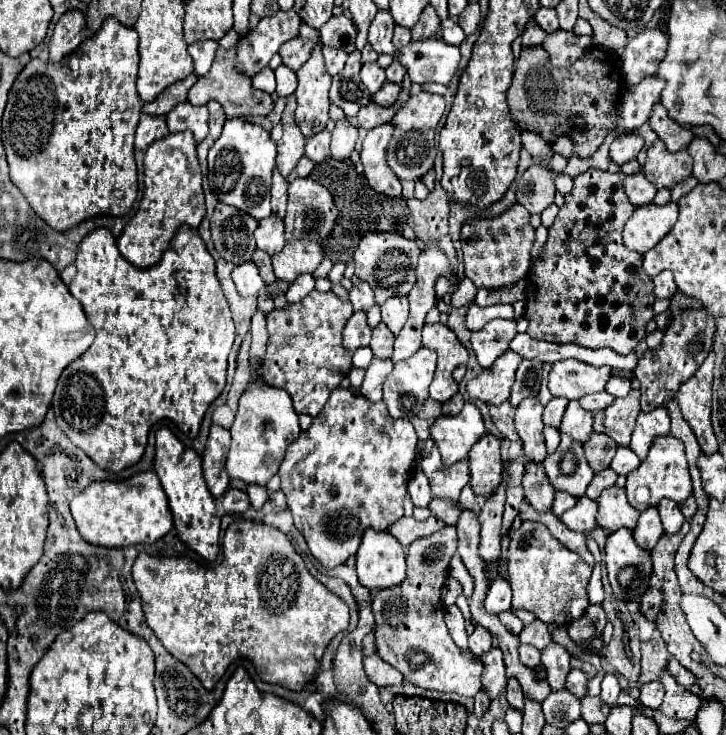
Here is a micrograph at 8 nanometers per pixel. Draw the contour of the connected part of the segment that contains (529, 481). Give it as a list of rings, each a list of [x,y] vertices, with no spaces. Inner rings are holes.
[[[527,463],[525,475],[523,475],[523,491],[525,491],[525,499],[533,505],[533,509],[537,509],[537,511],[551,509],[555,489],[549,483],[541,465]]]

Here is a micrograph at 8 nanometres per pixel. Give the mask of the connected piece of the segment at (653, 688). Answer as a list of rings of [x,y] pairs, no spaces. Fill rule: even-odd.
[[[661,681],[645,683],[645,685],[641,687],[641,697],[639,697],[639,701],[641,701],[643,707],[659,709],[661,703],[663,703],[663,685],[661,685]]]

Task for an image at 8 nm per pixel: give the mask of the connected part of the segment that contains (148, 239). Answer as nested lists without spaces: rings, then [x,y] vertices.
[[[189,131],[169,133],[161,141],[153,141],[145,151],[145,189],[133,219],[123,227],[117,239],[119,253],[135,267],[157,265],[163,251],[167,249],[171,237],[181,225],[197,229],[205,217],[205,197],[201,189],[201,171],[195,153],[195,137]]]

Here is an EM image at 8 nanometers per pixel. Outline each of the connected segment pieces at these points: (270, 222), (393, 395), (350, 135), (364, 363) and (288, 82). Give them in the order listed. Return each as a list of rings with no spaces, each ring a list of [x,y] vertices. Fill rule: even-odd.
[[[271,215],[269,219],[259,221],[259,227],[255,229],[255,239],[257,239],[257,249],[265,251],[267,255],[277,255],[285,247],[283,239],[283,221]]]
[[[421,347],[413,357],[395,363],[383,383],[383,401],[393,419],[415,417],[425,399],[435,373],[435,353]]]
[[[347,119],[337,121],[333,129],[333,141],[331,141],[331,155],[337,161],[349,159],[357,145],[357,127],[353,127]]]
[[[363,347],[363,349],[357,349],[357,353],[353,355],[353,367],[361,367],[361,369],[367,369],[369,363],[371,363],[373,355],[371,355],[371,349],[369,347]]]
[[[279,65],[275,69],[275,77],[277,77],[277,95],[279,97],[289,97],[295,93],[297,73],[293,69],[289,69],[287,65]]]

